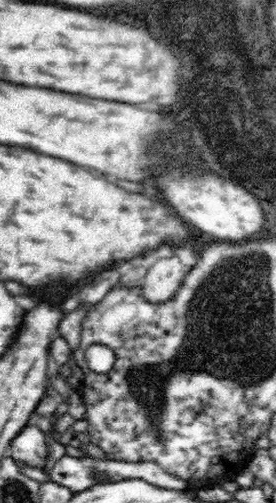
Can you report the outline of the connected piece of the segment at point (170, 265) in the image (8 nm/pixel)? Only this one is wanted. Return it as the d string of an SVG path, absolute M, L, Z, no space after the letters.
M175 254L157 260L147 270L142 288L144 297L152 303L167 302L177 292L177 278L183 278L185 270L189 268Z

